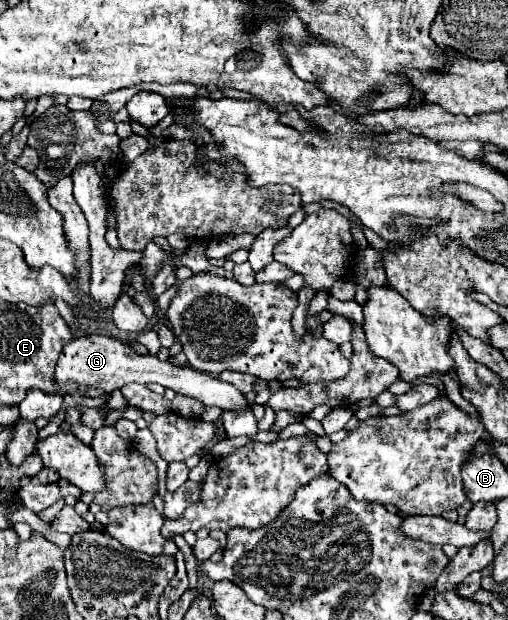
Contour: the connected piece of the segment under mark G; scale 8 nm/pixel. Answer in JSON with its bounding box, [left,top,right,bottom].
[56,336,248,410]

